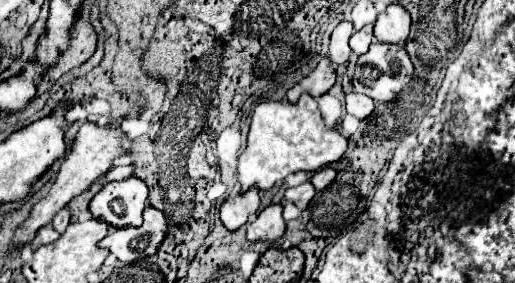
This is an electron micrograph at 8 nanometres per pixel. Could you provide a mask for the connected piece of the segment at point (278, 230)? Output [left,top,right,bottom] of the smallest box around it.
[246,204,286,242]

